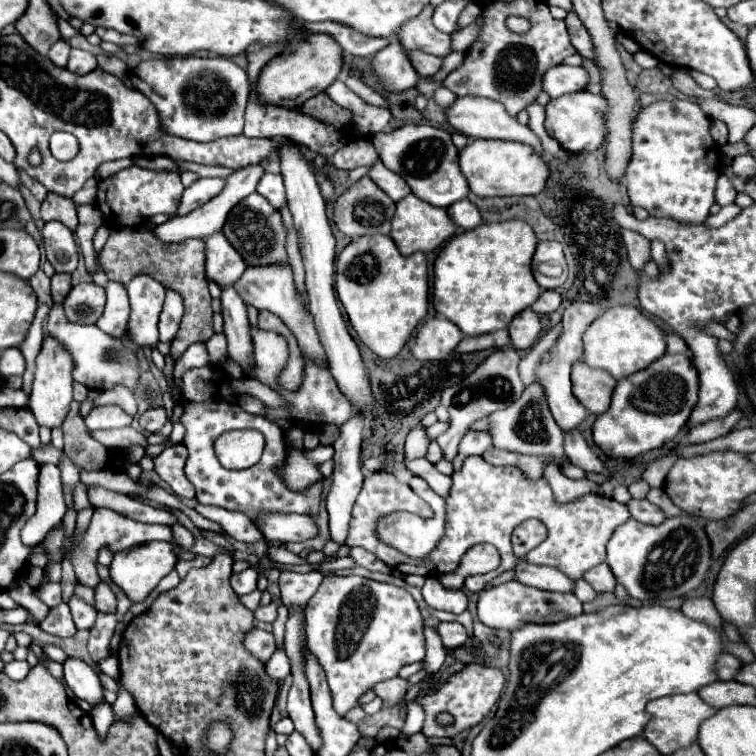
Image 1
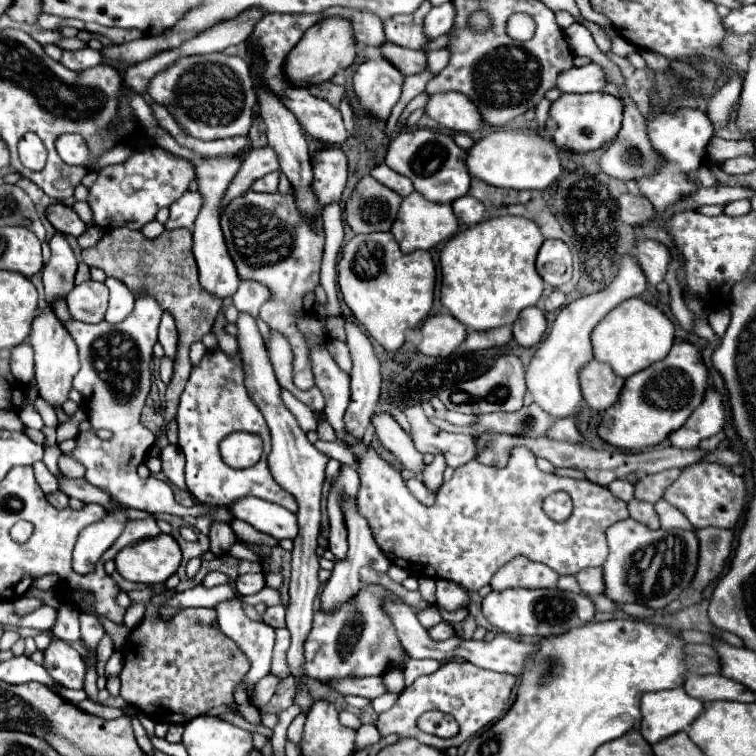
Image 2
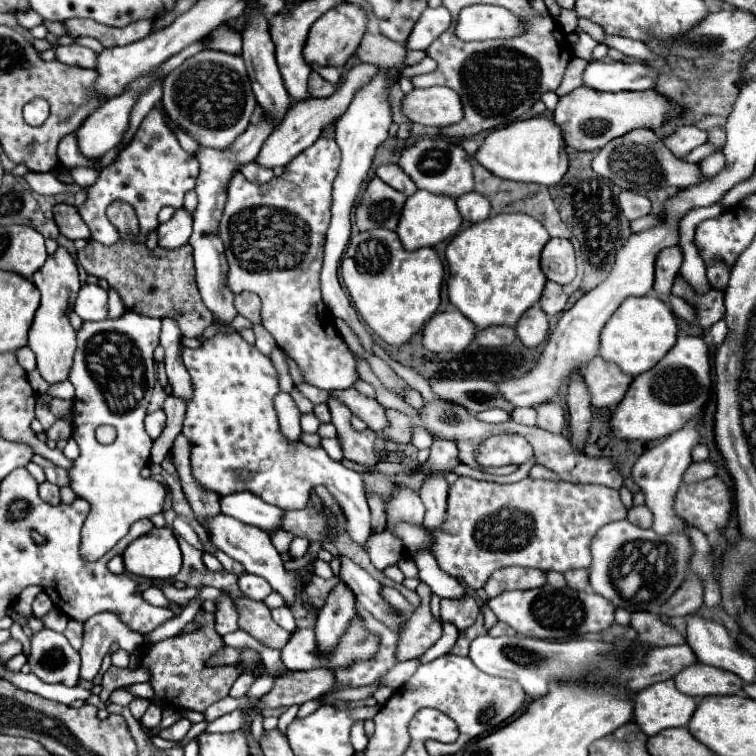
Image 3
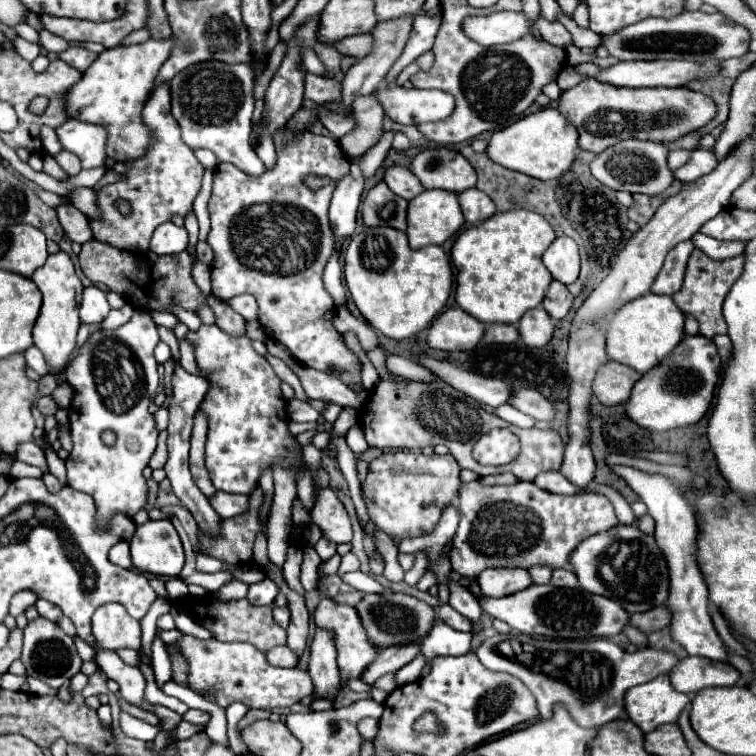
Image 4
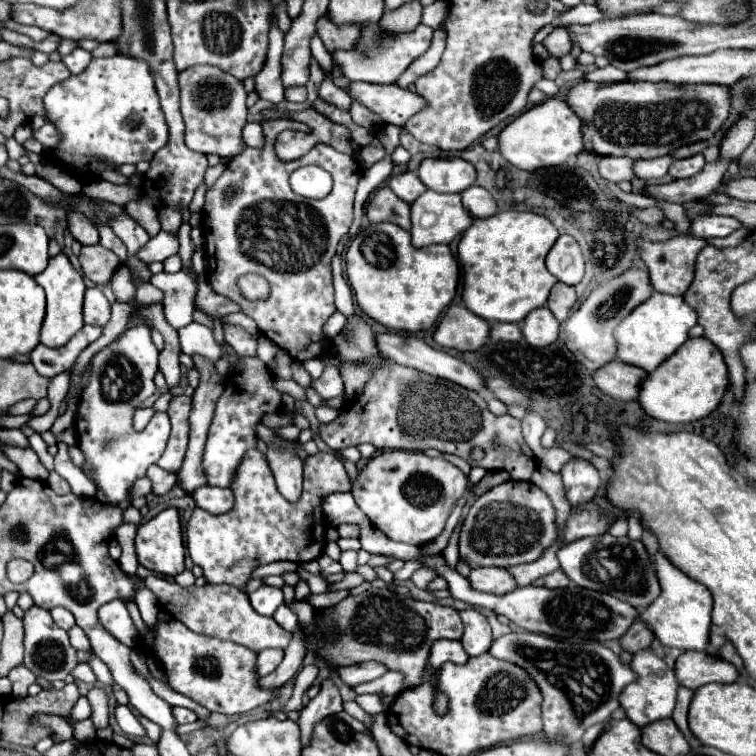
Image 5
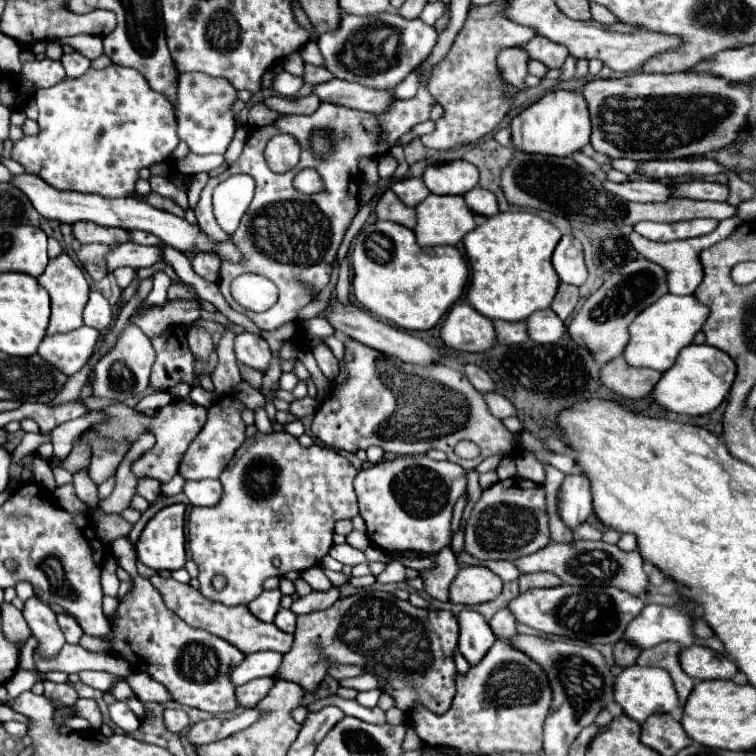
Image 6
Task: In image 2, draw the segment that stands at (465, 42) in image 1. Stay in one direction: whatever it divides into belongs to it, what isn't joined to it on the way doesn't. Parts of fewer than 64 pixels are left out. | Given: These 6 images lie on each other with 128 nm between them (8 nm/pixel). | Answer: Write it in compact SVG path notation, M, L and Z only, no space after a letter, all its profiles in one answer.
M444 48L428 52L428 72L438 74L448 64L448 56L450 56L450 52L444 50Z

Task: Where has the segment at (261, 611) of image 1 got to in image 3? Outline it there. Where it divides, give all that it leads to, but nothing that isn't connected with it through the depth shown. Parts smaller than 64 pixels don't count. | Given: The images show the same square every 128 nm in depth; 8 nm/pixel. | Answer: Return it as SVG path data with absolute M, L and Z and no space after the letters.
M288 606L274 608L274 610L272 610L272 618L274 618L276 624L280 624L284 630L288 630L288 632L294 632L294 630L296 630L296 622L294 622L292 610L290 610Z

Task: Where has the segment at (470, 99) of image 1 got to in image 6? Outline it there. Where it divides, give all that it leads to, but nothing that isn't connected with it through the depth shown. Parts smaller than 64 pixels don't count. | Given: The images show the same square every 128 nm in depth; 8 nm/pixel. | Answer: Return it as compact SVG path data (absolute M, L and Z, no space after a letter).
M328 80L312 88L312 94L318 96L320 100L328 100L332 104L340 104L346 108L356 108L372 114L380 114L388 110L390 102L394 100L392 92L380 92L372 88L364 88L362 84L356 82L346 82L346 80Z

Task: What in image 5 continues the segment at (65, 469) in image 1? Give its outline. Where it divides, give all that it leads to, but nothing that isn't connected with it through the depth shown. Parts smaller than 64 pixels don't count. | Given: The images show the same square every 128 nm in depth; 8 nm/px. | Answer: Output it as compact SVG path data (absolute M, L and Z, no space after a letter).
M136 326L136 328L126 330L120 340L116 340L110 346L106 346L104 350L100 350L94 356L92 364L94 364L92 378L90 378L90 384L86 386L84 394L80 396L74 428L80 438L80 448L86 456L86 472L94 470L96 482L104 490L104 494L108 496L110 502L122 502L128 498L134 480L146 476L148 466L154 464L162 456L166 442L168 442L168 434L170 434L170 420L166 414L154 414L144 432L134 432L134 428L132 428L134 410L156 390L154 374L158 372L158 348L152 344L150 328Z

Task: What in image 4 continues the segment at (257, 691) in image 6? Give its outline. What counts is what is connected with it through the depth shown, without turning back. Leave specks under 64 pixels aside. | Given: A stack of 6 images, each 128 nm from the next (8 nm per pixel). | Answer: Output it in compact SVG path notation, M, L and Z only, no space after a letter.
M268 564L270 570L270 578L278 584L280 592L284 592L288 596L290 602L290 612L292 612L292 620L288 626L288 642L286 646L292 648L292 652L296 652L298 656L302 656L302 652L306 650L308 644L308 610L304 604L304 598L300 594L296 594L294 590L290 590L282 578L282 570L278 570L274 564Z

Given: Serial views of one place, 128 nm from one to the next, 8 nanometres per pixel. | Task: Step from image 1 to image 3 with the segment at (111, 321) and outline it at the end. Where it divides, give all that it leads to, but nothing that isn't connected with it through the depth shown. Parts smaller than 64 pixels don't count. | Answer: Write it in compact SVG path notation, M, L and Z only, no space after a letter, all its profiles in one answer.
M110 290L108 294L110 294L110 318L122 316L122 314L126 312L126 308L124 308L124 304L122 304L122 300L120 300L120 296L118 296L118 292L116 292L116 290Z

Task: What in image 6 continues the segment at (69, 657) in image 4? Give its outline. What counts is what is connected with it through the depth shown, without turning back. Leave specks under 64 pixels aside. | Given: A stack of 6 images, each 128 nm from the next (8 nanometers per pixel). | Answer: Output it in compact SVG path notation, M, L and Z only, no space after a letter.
M32 596L24 602L22 614L24 614L32 634L40 642L38 652L42 656L56 656L60 652L60 648L66 644L66 640L64 640L60 626L56 624L56 614L52 612L52 608L48 608L48 604L44 604L36 596Z

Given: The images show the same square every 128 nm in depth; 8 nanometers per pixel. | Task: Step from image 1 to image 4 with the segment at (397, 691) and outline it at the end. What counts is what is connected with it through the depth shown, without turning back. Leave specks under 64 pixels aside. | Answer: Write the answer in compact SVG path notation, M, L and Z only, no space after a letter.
M184 634L176 640L176 650L188 660L188 686L198 694L214 694L216 704L230 706L232 702L242 702L250 709L274 710L286 708L312 696L314 684L308 672L300 668L274 668L266 662L264 654L252 644L238 642L226 644L220 640L200 640Z

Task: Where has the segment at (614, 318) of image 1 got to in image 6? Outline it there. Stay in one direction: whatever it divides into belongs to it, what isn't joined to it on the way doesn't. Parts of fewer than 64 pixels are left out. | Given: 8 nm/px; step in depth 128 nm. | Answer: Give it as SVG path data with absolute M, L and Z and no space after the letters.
M666 294L644 312L640 312L630 324L630 342L624 350L624 358L628 360L628 364L636 364L636 368L652 368L658 372L666 372L668 368L672 368L678 352L684 346L692 344L696 332L700 332L706 318L708 308L698 302L696 296Z

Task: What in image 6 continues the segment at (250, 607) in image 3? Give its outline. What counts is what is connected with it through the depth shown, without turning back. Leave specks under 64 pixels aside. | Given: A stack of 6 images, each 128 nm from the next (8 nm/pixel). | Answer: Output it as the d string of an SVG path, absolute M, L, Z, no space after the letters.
M156 574L156 576L150 578L150 582L162 594L164 604L176 616L180 616L186 624L190 624L194 628L202 628L202 630L206 630L210 634L216 634L216 636L228 640L230 644L234 644L244 654L252 654L252 652L260 652L260 650L276 650L280 654L286 654L292 648L292 642L294 642L292 634L286 634L286 632L278 630L274 624L260 622L258 618L254 618L254 614L246 606L228 608L228 606L224 606L220 602L212 602L212 600L204 598L190 584L180 584L174 578L162 578L162 576Z

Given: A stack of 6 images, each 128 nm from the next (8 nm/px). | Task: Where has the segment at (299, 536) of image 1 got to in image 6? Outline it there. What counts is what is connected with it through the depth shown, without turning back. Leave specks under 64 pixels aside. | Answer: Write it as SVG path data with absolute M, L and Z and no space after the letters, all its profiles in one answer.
M186 480L184 494L188 496L192 506L214 506L220 502L222 484L220 480Z

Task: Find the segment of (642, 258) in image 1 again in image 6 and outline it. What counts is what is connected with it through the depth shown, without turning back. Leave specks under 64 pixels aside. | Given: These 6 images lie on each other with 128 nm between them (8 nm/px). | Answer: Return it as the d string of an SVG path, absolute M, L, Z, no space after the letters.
M732 216L732 218L728 218L728 220L720 220L718 226L716 226L716 230L712 230L712 232L706 234L706 236L688 238L688 240L676 240L676 242L652 242L652 240L640 236L638 232L632 232L628 238L630 238L630 244L634 246L634 250L636 250L642 258L660 264L660 266L668 272L668 286L670 286L670 292L672 292L672 294L694 294L694 290L700 286L700 282L702 282L702 278L704 278L704 272L702 272L702 264L700 264L700 260L698 260L698 254L700 254L704 248L708 248L708 246L712 246L712 244L716 244L716 242L728 238L728 236L732 234L732 230L734 230L740 222L742 222L740 218Z

